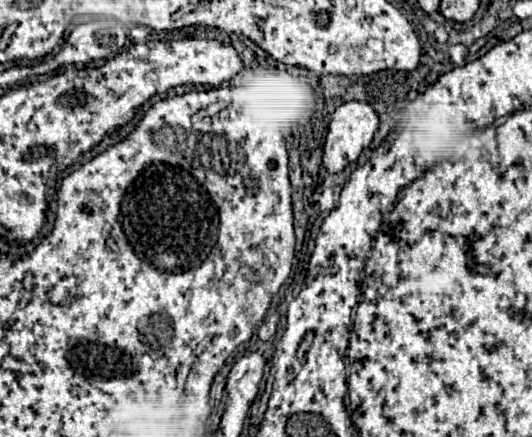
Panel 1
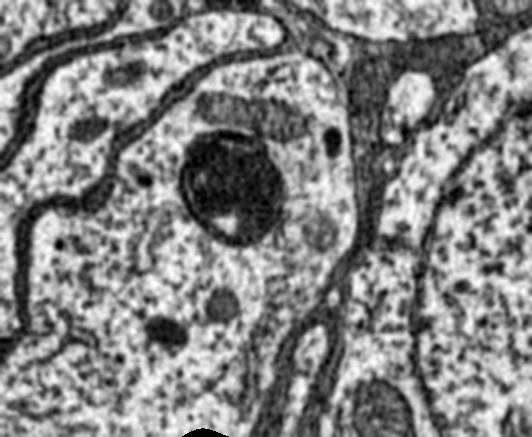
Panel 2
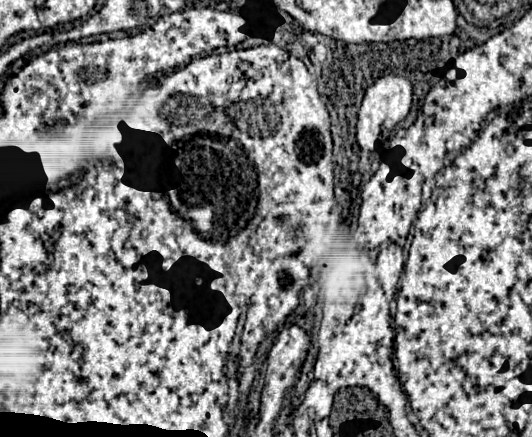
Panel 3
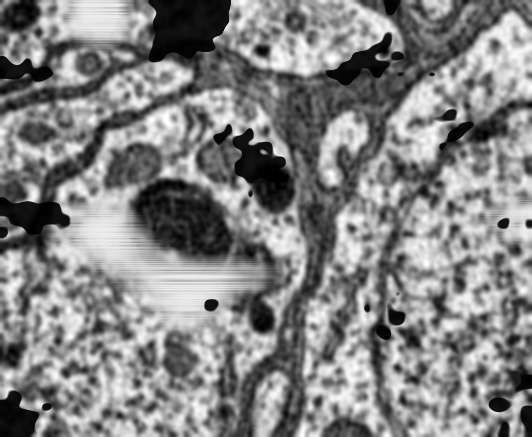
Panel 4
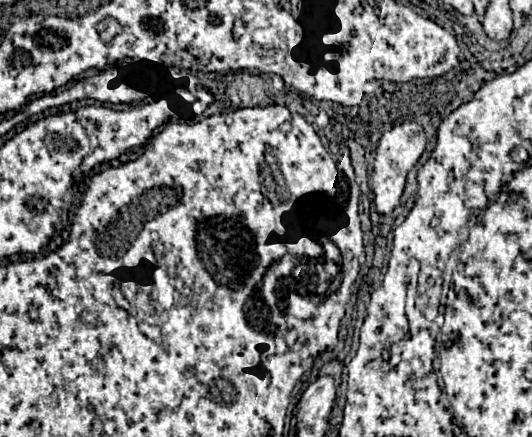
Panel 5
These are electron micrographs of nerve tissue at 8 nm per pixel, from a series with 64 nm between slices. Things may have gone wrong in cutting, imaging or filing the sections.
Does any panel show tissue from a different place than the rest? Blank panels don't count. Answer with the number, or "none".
none

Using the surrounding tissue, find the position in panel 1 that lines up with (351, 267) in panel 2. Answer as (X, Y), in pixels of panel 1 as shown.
(287, 298)

